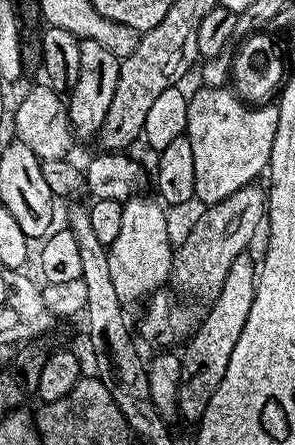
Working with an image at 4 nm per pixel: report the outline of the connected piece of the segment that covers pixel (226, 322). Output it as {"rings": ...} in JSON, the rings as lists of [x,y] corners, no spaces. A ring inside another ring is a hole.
{"rings":[[[244,252],[233,260],[220,295],[210,303],[211,311],[203,326],[196,328],[191,343],[181,350],[177,410],[187,418],[202,419],[209,400],[213,400],[213,392],[217,392],[217,384],[221,384],[221,379],[225,377],[225,368],[229,368],[229,356],[233,356],[233,348],[237,348],[237,336],[241,336],[241,328],[245,328],[245,320],[249,320],[249,308],[253,308],[257,281],[257,262],[249,255]]]}

